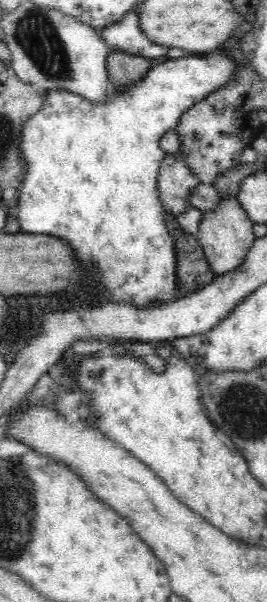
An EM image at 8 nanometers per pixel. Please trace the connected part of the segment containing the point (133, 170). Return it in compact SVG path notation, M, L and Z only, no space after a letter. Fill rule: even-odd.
M235 40L235 44L231 47L219 49L218 53L207 53L209 57L203 55L186 54L184 57L178 59L168 58L164 63L154 65L151 71L147 73L147 77L131 84L126 90L117 92L117 89L111 87L109 89L108 100L104 104L91 104L89 100L81 98L67 91L50 91L47 92L42 108L32 115L27 123L23 126L20 152L22 153L22 160L26 165L26 172L24 180L18 189L19 198L19 215L17 219L20 223L20 231L30 234L50 235L59 238L71 248L73 252L73 260L75 260L75 268L79 268L79 291L73 293L68 302L71 306L70 310L77 308L94 308L102 306L111 302L111 304L131 304L135 308L148 308L151 306L158 306L173 301L179 298L177 283L177 262L176 249L174 239L169 233L166 226L165 216L167 213L162 205L158 194L158 173L161 167L163 158L167 155L159 145L161 136L169 129L169 127L176 127L179 119L187 109L192 105L204 100L210 93L224 88L231 80L237 79L237 64L230 54L233 49L240 49L240 40Z

